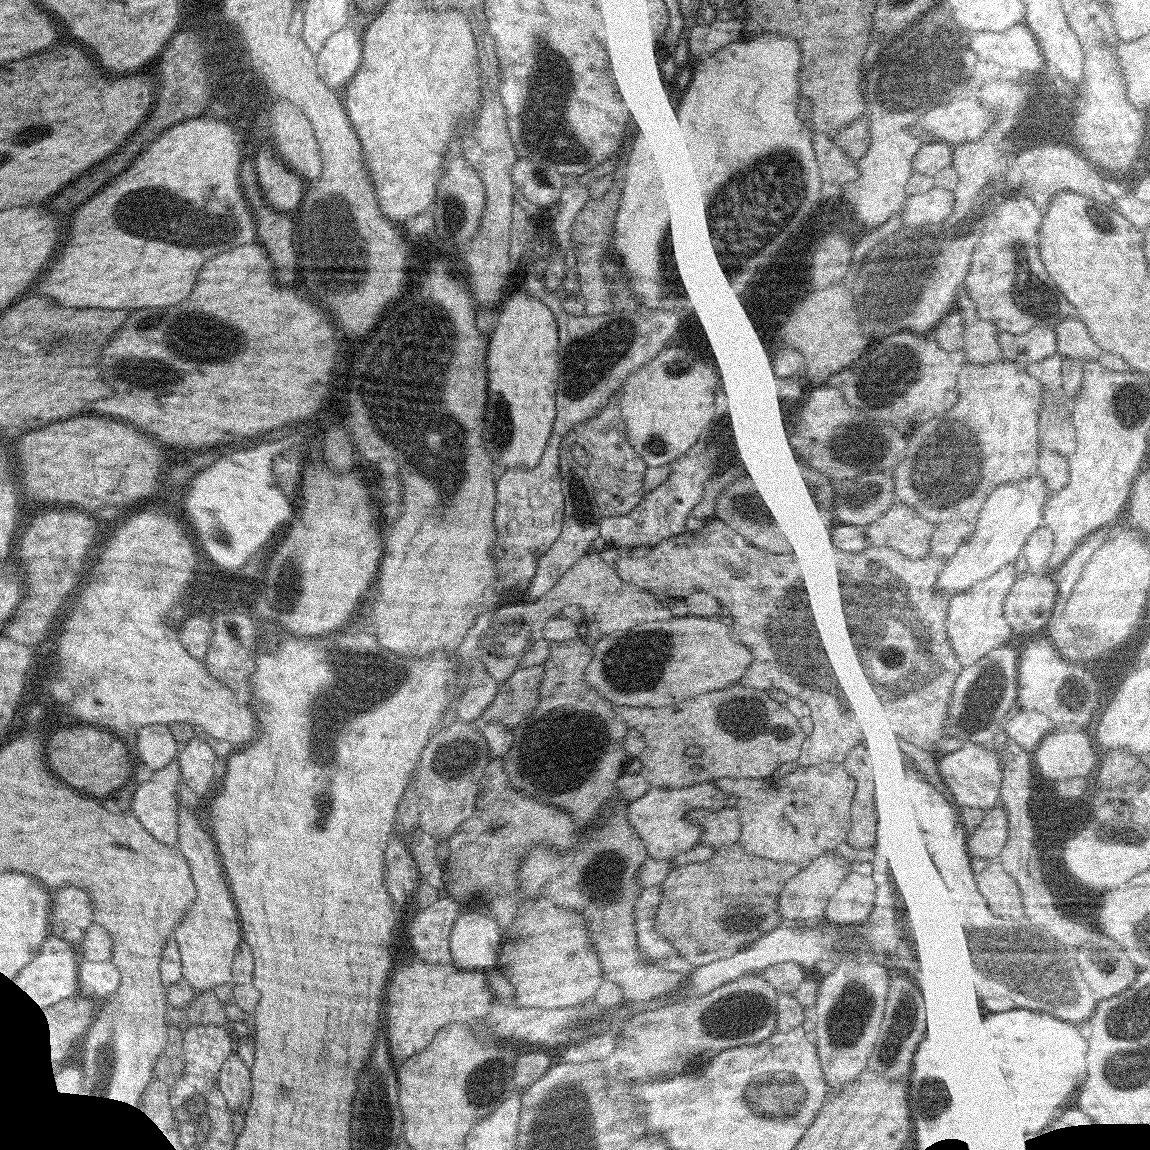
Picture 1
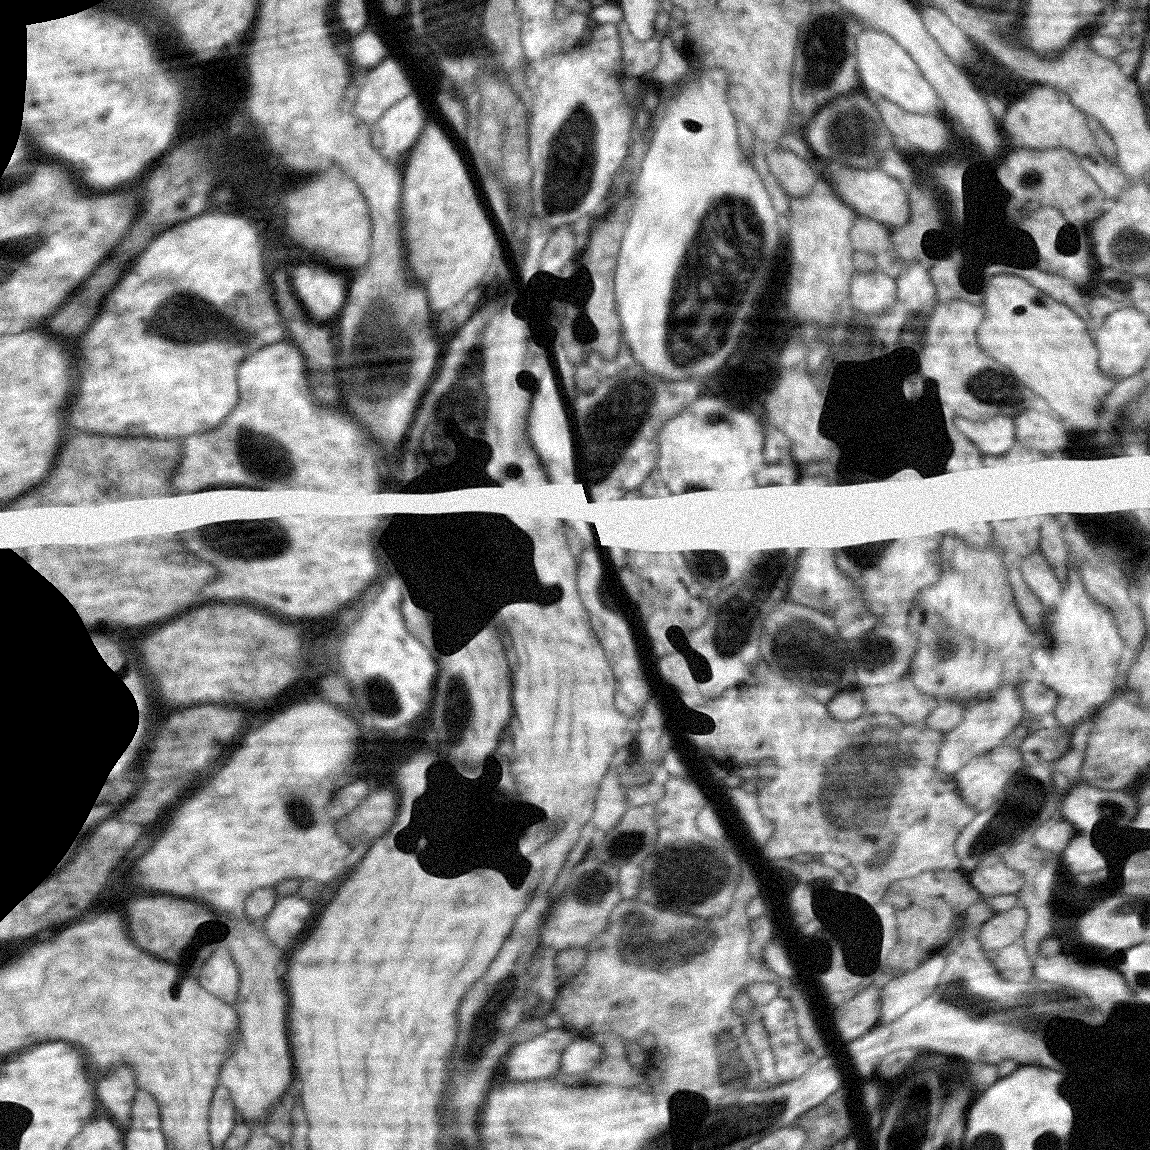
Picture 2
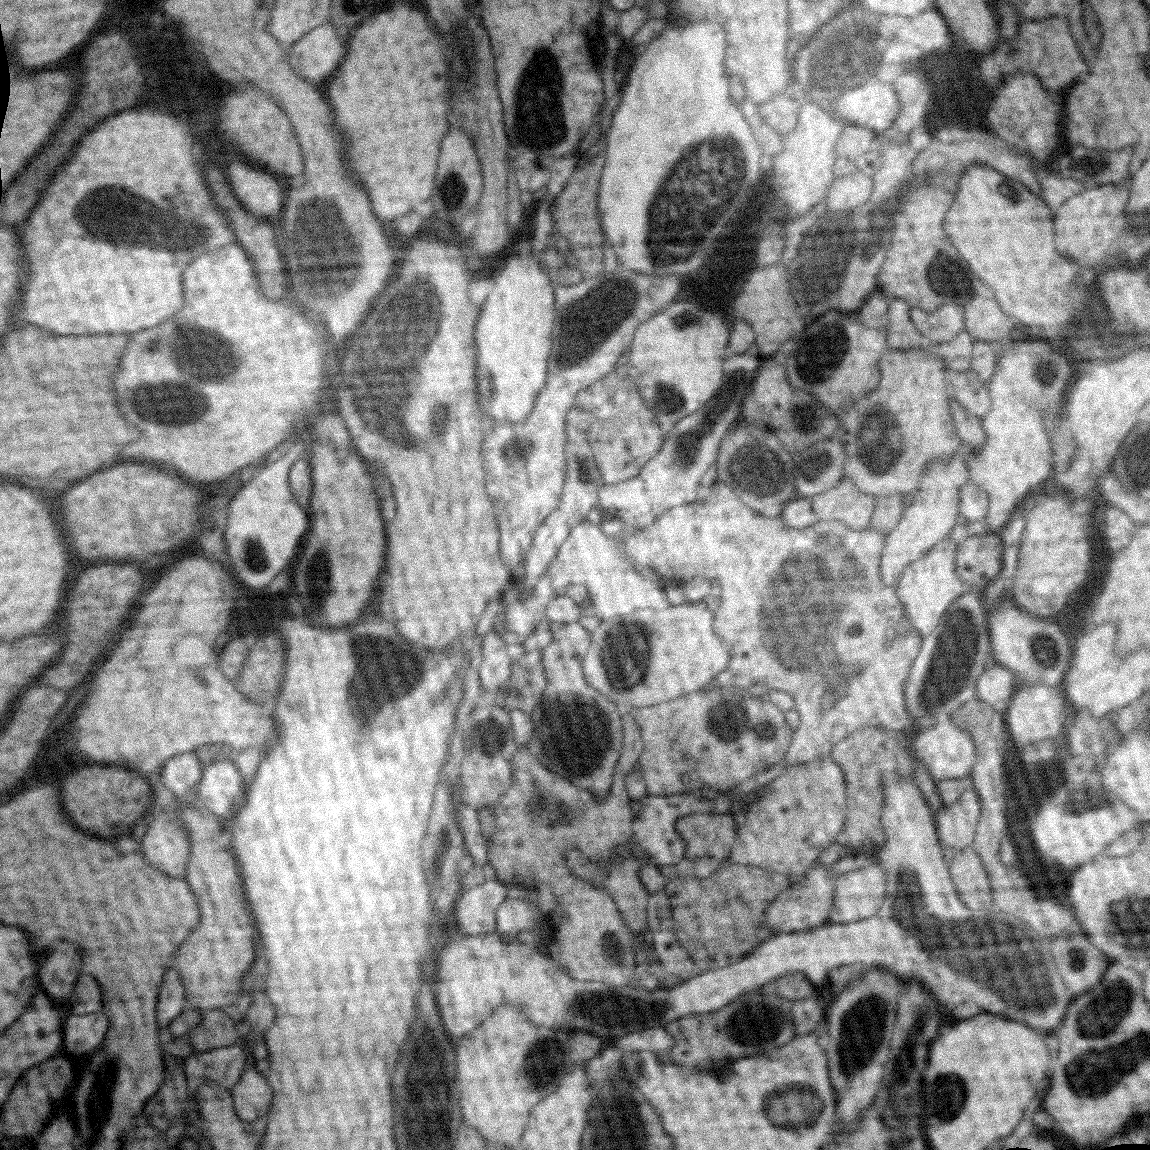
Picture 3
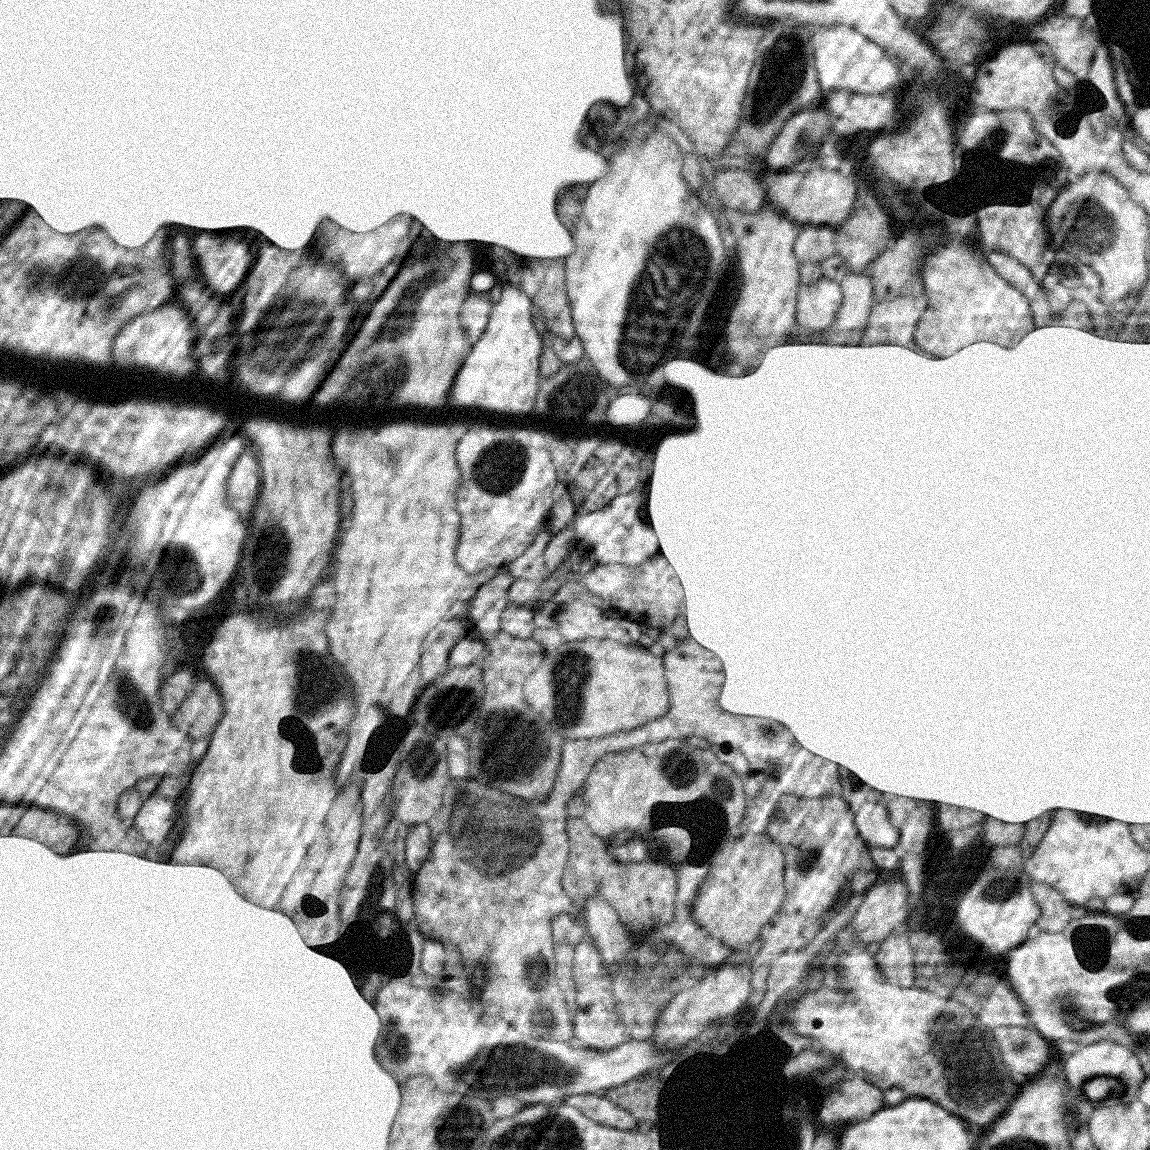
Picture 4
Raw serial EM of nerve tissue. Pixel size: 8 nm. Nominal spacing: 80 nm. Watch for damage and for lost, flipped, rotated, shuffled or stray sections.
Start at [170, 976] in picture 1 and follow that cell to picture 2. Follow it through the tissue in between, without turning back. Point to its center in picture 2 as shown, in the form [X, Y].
[221, 1116]

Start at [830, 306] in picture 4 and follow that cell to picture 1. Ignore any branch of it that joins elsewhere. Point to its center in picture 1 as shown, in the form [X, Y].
[934, 207]

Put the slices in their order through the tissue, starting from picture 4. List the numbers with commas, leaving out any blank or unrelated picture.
4, 2, 3, 1

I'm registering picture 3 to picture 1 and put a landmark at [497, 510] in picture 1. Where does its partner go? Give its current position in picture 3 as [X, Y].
[488, 480]

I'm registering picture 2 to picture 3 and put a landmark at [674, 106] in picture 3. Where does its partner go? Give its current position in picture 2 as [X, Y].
[695, 146]

